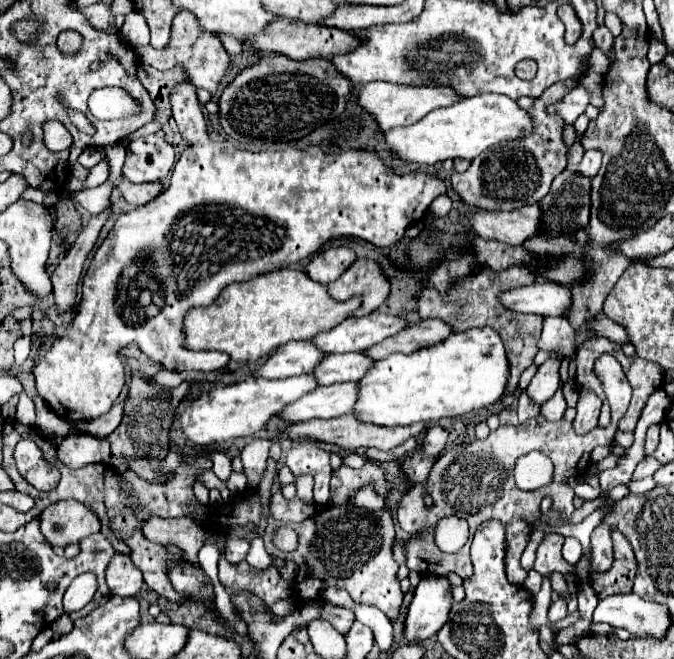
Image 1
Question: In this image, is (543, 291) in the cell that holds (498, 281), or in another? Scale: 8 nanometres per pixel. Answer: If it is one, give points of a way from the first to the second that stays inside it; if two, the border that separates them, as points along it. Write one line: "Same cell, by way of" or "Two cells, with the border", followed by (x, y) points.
Two cells, with the border (540, 278), (537, 283), (530, 284), (529, 286), (522, 286), (521, 288), (502, 292), (499, 301), (504, 308), (514, 312), (537, 314), (543, 317)

